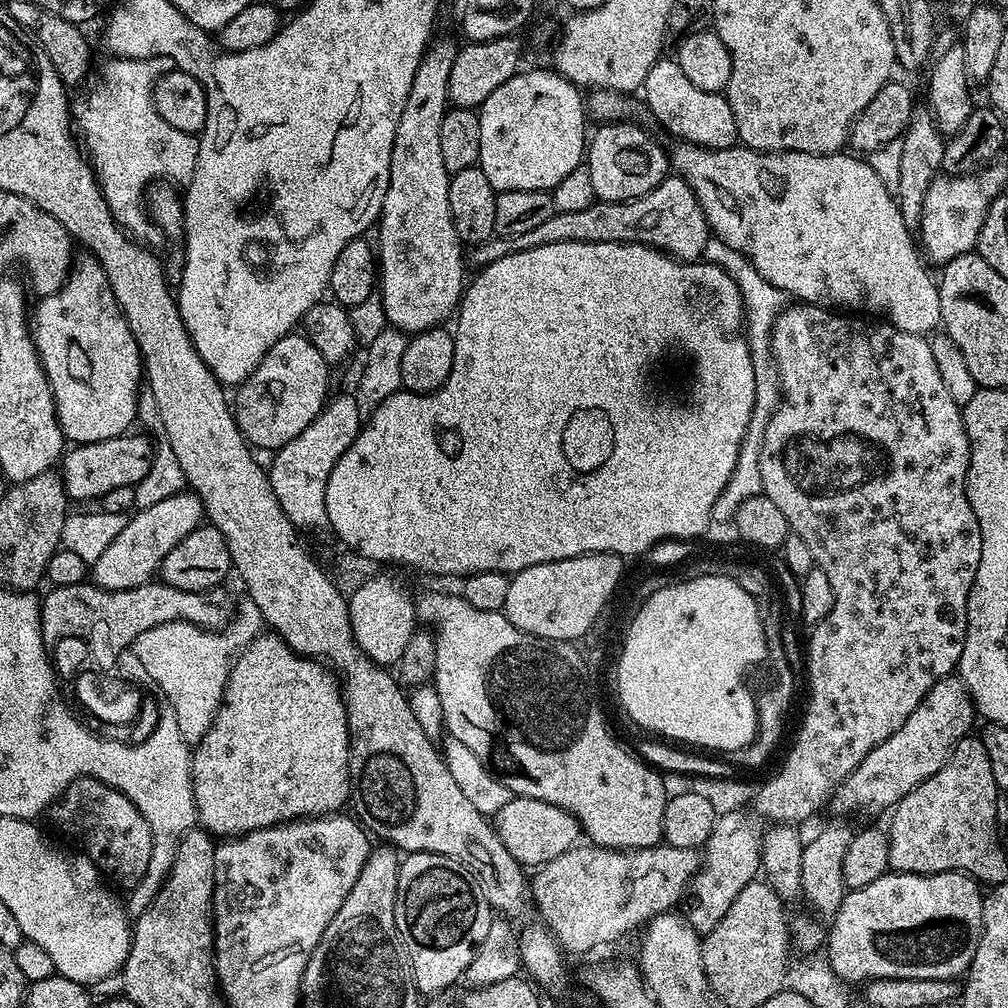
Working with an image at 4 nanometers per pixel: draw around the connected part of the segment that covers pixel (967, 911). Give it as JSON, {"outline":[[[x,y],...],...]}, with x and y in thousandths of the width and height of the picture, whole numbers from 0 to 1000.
{"outline":[[[882,863],[867,871],[863,879],[844,882],[838,888],[819,925],[819,947],[830,971],[841,978],[853,978],[869,971],[947,972],[955,969],[964,957],[975,918],[974,881],[958,866],[932,865],[926,869],[909,869],[903,863]]]}

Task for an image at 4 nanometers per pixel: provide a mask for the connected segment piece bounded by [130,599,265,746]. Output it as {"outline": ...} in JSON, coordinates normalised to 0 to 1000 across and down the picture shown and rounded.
{"outline":[[[248,594],[241,598],[233,608],[228,625],[207,625],[188,616],[175,615],[145,625],[130,639],[130,646],[135,648],[141,661],[145,661],[155,683],[163,686],[162,693],[173,700],[177,720],[188,740],[197,738],[206,727],[214,706],[222,697],[222,682],[226,668],[230,666],[232,652],[263,622],[262,611],[256,601],[252,601]]]}

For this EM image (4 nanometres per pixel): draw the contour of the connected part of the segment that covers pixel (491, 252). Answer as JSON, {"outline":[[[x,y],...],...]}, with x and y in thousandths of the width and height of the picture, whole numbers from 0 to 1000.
{"outline":[[[670,173],[660,175],[659,180],[640,194],[629,196],[625,200],[592,200],[581,208],[565,208],[564,210],[552,210],[542,220],[530,224],[530,228],[522,228],[522,232],[514,232],[503,236],[489,236],[473,242],[467,247],[468,254],[473,263],[488,262],[507,250],[517,250],[530,244],[542,244],[550,240],[613,240],[614,242],[642,242],[645,246],[654,246],[655,249],[671,255],[673,258],[690,260],[697,255],[700,240],[704,236],[702,217],[698,211],[698,204],[694,200],[690,188],[681,180]]]}

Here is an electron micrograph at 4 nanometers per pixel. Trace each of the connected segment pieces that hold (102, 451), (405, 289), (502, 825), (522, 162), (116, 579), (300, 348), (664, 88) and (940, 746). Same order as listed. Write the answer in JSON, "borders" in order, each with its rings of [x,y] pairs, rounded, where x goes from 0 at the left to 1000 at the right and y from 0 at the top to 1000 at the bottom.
{"borders":[[[[131,432],[115,433],[101,439],[76,441],[64,449],[60,469],[68,495],[93,498],[117,482],[134,482],[144,474],[150,464],[154,443],[151,437]]],[[[437,33],[422,49],[412,76],[409,78],[407,93],[400,105],[399,115],[392,129],[391,149],[388,150],[387,181],[385,182],[380,208],[375,219],[377,226],[377,246],[375,242],[375,268],[377,293],[382,304],[386,320],[403,331],[421,329],[434,324],[447,311],[453,309],[462,285],[463,272],[460,272],[459,241],[450,226],[449,213],[446,212],[445,181],[447,174],[438,160],[438,123],[446,96],[444,83],[448,76],[450,58],[456,46],[446,34]]],[[[509,790],[498,804],[490,811],[490,820],[494,831],[498,831],[498,839],[506,843],[506,847],[517,859],[535,859],[554,851],[562,843],[565,843],[576,832],[575,816],[560,802],[550,800],[546,796],[534,796],[534,792]]],[[[532,67],[529,71],[513,70],[486,97],[482,97],[474,108],[476,117],[476,161],[474,166],[486,177],[486,185],[493,190],[502,188],[545,189],[565,173],[565,169],[576,166],[581,155],[581,99],[576,88],[551,69],[543,71]]],[[[182,486],[175,492],[163,493],[148,504],[139,504],[127,512],[121,530],[105,544],[101,554],[90,561],[89,571],[93,579],[106,586],[125,586],[131,582],[148,579],[159,566],[159,559],[192,525],[199,523],[203,515],[202,499],[189,486]]],[[[289,329],[274,339],[249,372],[235,384],[234,397],[232,393],[234,421],[247,441],[272,448],[296,434],[324,400],[326,369],[327,362],[305,332]]],[[[656,58],[641,73],[637,88],[639,99],[647,110],[647,115],[672,140],[680,143],[691,143],[697,147],[725,147],[731,142],[728,109],[724,109],[721,94],[694,89],[677,73],[670,58]]],[[[951,670],[938,671],[915,692],[915,696],[895,716],[895,720],[879,736],[867,740],[859,752],[836,778],[825,787],[823,802],[837,810],[857,810],[860,806],[880,807],[887,799],[907,784],[923,768],[931,768],[943,748],[945,740],[965,725],[966,699],[960,682]]]]}

